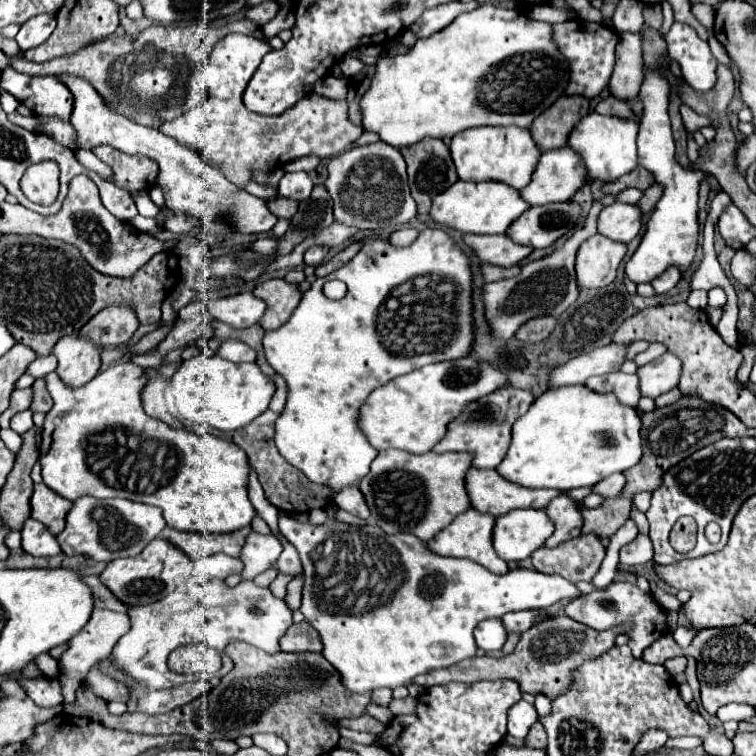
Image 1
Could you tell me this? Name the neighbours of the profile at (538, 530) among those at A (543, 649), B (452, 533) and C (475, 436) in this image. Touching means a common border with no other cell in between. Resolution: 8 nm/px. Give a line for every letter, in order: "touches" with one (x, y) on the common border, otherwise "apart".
A: apart
B: touches (494, 545)
C: apart

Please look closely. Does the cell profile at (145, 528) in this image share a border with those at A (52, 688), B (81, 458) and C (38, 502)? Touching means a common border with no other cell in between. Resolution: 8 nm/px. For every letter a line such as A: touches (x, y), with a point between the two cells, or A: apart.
A: apart
B: touches (130, 500)
C: touches (65, 519)

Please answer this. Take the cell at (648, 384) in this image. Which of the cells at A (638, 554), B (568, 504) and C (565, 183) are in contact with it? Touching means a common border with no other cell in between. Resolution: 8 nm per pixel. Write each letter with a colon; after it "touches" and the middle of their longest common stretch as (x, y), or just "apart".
A: apart
B: apart
C: apart

